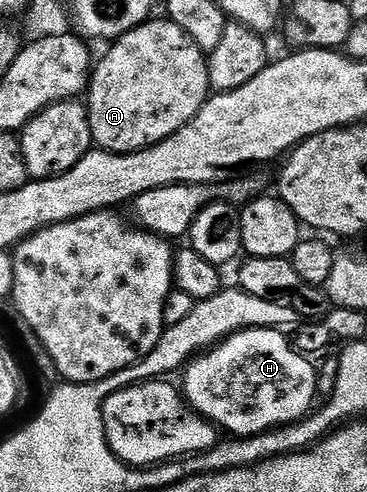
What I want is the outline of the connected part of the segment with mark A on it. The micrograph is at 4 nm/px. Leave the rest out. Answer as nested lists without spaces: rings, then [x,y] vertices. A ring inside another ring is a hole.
[[[153,17],[151,20],[144,22],[142,25],[135,27],[132,31],[126,32],[120,38],[117,38],[107,48],[101,58],[95,63],[94,69],[90,74],[90,81],[86,91],[86,109],[88,111],[88,123],[90,124],[90,132],[92,133],[93,143],[99,149],[108,150],[111,154],[133,154],[135,150],[144,150],[148,146],[158,144],[162,140],[166,140],[166,136],[170,136],[174,132],[178,132],[178,128],[182,128],[182,124],[186,124],[196,115],[202,108],[202,104],[207,102],[210,97],[210,87],[208,85],[208,59],[205,51],[198,48],[198,44],[194,44],[194,40],[190,40],[190,36],[186,36],[186,32],[182,32],[182,28],[178,28],[178,24],[169,22],[167,17]]]

